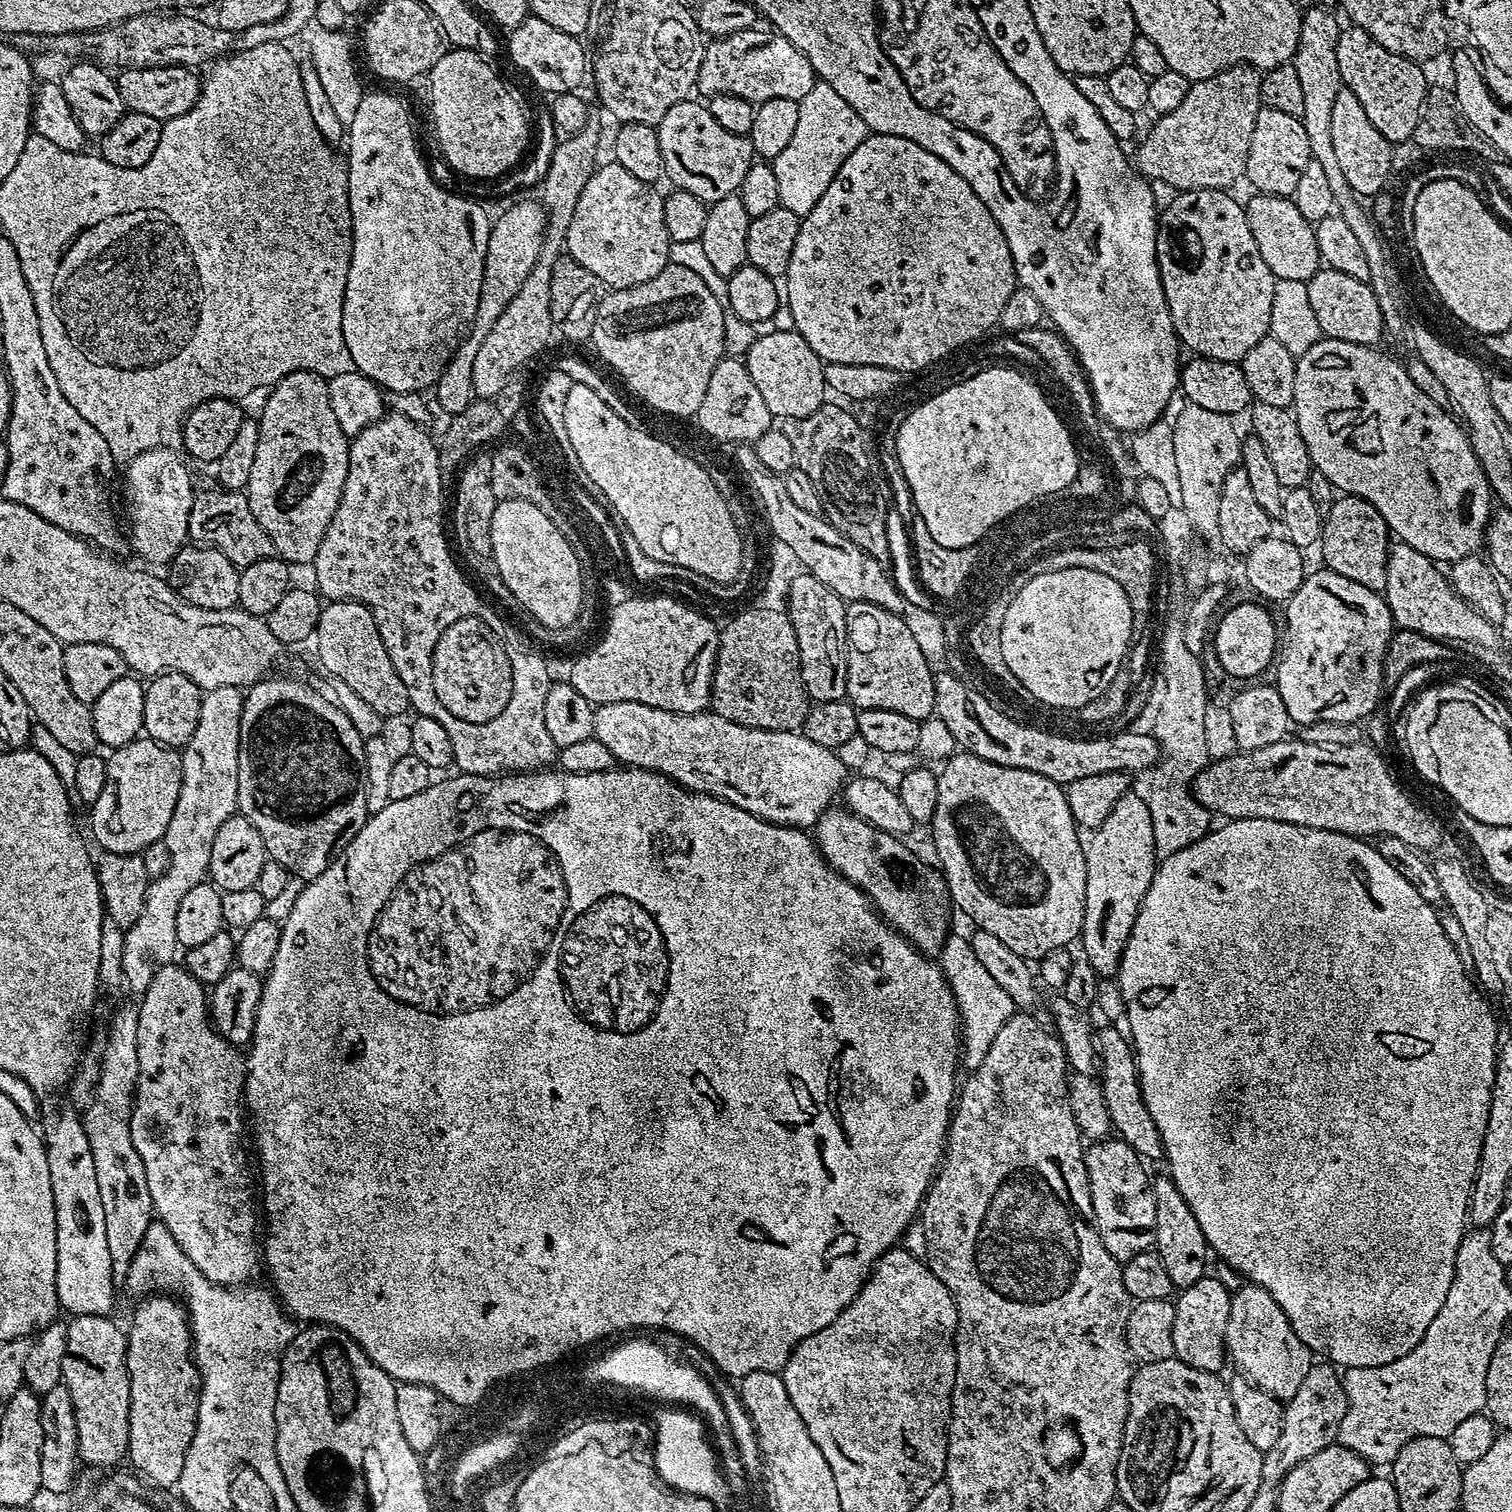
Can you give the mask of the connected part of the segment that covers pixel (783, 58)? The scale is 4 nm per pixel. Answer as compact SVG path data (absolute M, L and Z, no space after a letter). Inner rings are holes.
M757 26L738 30L729 36L713 39L705 47L702 66L698 70L695 86L695 91L701 92L701 97L707 98L718 92L725 92L726 94L734 94L738 98L746 98L755 106L770 98L790 98L800 101L802 98L806 98L806 94L810 94L810 90L814 90L818 77L814 66L810 66L808 56L802 54L802 50L798 50L798 46L794 46L794 42L790 42L779 32L775 30L763 32L762 28Z

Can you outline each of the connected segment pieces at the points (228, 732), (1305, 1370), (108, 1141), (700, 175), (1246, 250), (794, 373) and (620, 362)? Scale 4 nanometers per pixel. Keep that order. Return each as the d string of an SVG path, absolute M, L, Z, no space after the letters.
M237 686L207 689L200 702L194 734L183 745L180 757L182 786L163 839L166 850L170 852L169 865L164 874L149 883L142 914L138 914L138 922L134 922L134 926L124 934L122 970L127 987L132 987L136 994L143 994L158 968L177 959L174 930L178 905L189 890L209 879L210 849L214 847L218 826L222 826L226 818L237 815L240 719L244 698L245 693Z
M1244 1282L1241 1285L1232 1292L1230 1322L1224 1339L1227 1359L1236 1363L1239 1375L1255 1388L1262 1389L1276 1400L1287 1402L1310 1373L1314 1353L1304 1345L1302 1338L1298 1338L1298 1334L1294 1334L1294 1326L1290 1326L1282 1306L1278 1306L1266 1290L1257 1284Z
M122 1004L108 1024L108 1041L104 1044L104 1057L98 1060L98 1075L90 1093L92 1101L82 1112L84 1133L90 1142L90 1154L94 1154L94 1170L98 1174L98 1194L102 1198L102 1214L106 1214L106 1240L109 1258L112 1260L112 1279L120 1282L128 1273L128 1263L134 1258L148 1225L153 1223L152 1203L146 1190L146 1172L142 1170L142 1160L130 1142L130 1114L132 1099L136 1096L138 1078L138 1014L133 1005Z
M689 98L670 106L670 110L666 110L659 124L655 125L655 130L658 134L658 146L662 146L664 174L669 181L672 179L671 187L686 190L694 194L694 198L711 206L722 198L739 193L742 178L746 178L746 170L750 170L754 163L754 153L752 141L747 136L730 134L730 130L725 130L703 103L695 104L694 101L695 99Z
M1190 190L1173 195L1173 200L1168 205L1163 205L1162 211L1158 216L1156 225L1156 257L1158 258L1158 270L1160 271L1160 281L1162 290L1166 294L1166 306L1170 306L1170 318L1174 322L1174 330L1178 334L1181 345L1188 348L1196 356L1205 356L1208 360L1221 360L1235 364L1240 362L1243 357L1262 338L1269 335L1270 310L1274 306L1274 286L1277 278L1266 266L1266 261L1262 259L1262 254L1258 254L1258 242L1254 242L1254 234L1250 234L1248 225L1248 213L1243 203L1232 197L1233 193L1228 190Z
M768 330L765 336L764 333L757 335L746 355L746 363L754 386L758 386L766 402L766 410L770 410L774 418L806 418L826 403L825 361L810 350L810 342L806 342L802 334Z
M667 264L662 271L654 274L650 282L642 282L638 286L629 288L617 288L609 291L600 300L600 305L596 308L596 315L590 321L592 328L592 344L596 347L596 352L628 383L628 388L640 400L645 400L652 408L657 408L660 412L665 412L668 416L688 416L695 417L698 406L702 406L702 398L706 398L706 386L710 383L710 374L714 374L714 368L718 366L720 360L725 359L726 353L723 342L723 318L726 308L719 304L714 295L710 294L710 289L706 282L694 274L694 271L686 269L684 266Z

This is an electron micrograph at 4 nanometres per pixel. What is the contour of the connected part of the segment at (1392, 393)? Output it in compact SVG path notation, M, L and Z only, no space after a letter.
M1322 338L1317 344L1310 346L1310 350L1306 350L1306 354L1302 354L1296 360L1294 415L1298 422L1298 430L1302 430L1302 438L1306 441L1306 450L1310 450L1313 467L1315 471L1326 477L1336 490L1349 496L1361 496L1363 500L1373 504L1378 510L1378 514L1382 514L1382 518L1387 522L1393 537L1399 538L1403 543L1410 545L1424 556L1430 557L1434 562L1441 562L1440 560L1451 562L1461 560L1464 556L1471 556L1477 551L1476 547L1480 548L1485 543L1485 528L1488 525L1489 517L1494 512L1494 497L1492 489L1488 487L1486 474L1470 446L1467 431L1461 426L1455 415L1414 386L1405 365L1400 360L1399 362L1391 360L1390 357L1383 356L1382 353L1376 351L1380 350L1367 344Z

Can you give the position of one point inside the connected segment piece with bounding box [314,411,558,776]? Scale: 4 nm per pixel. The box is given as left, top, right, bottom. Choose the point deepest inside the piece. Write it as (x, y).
(387, 546)

